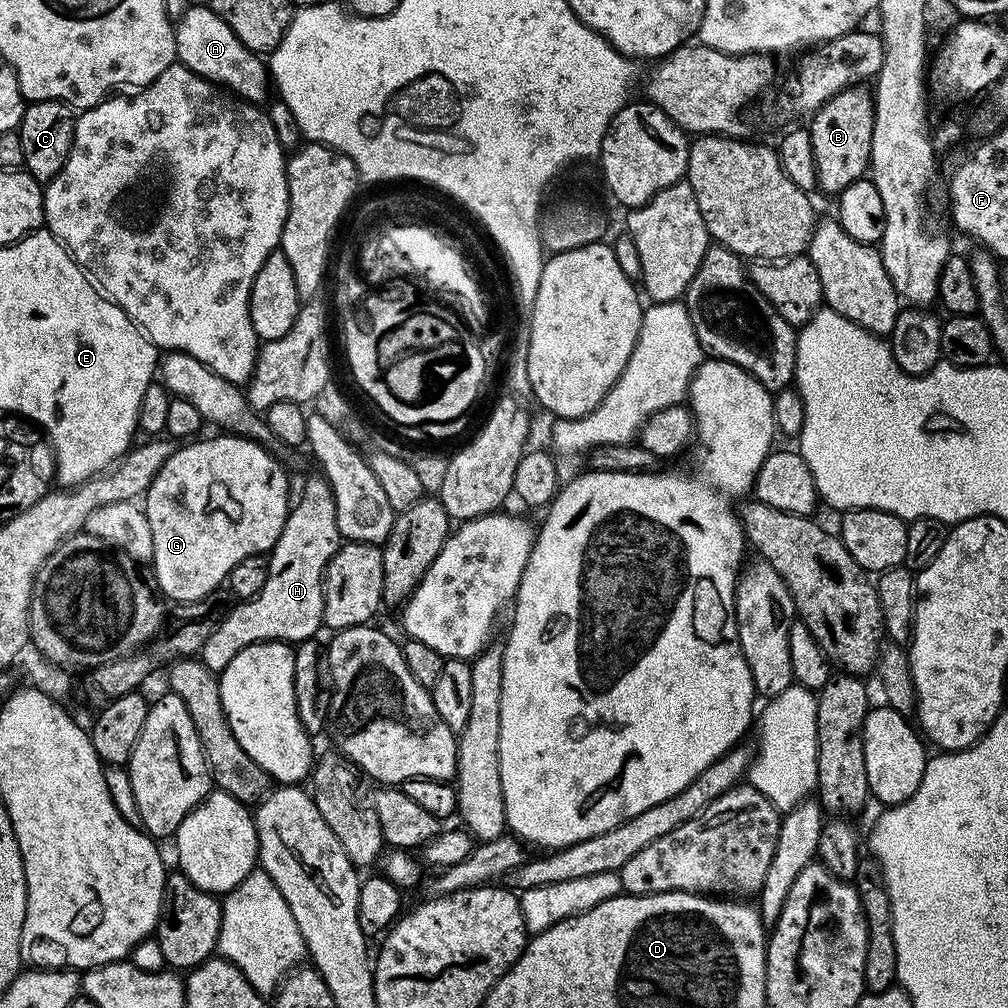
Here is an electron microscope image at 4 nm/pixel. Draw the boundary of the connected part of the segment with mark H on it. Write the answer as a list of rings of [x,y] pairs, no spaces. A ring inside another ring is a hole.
[[[327,480],[306,481],[300,501],[291,505],[286,526],[282,526],[282,534],[267,557],[269,572],[265,585],[256,596],[241,599],[229,607],[198,653],[204,665],[219,674],[251,644],[278,640],[295,646],[301,640],[313,639],[324,623],[324,571],[341,543],[338,518],[334,514],[334,494]]]

